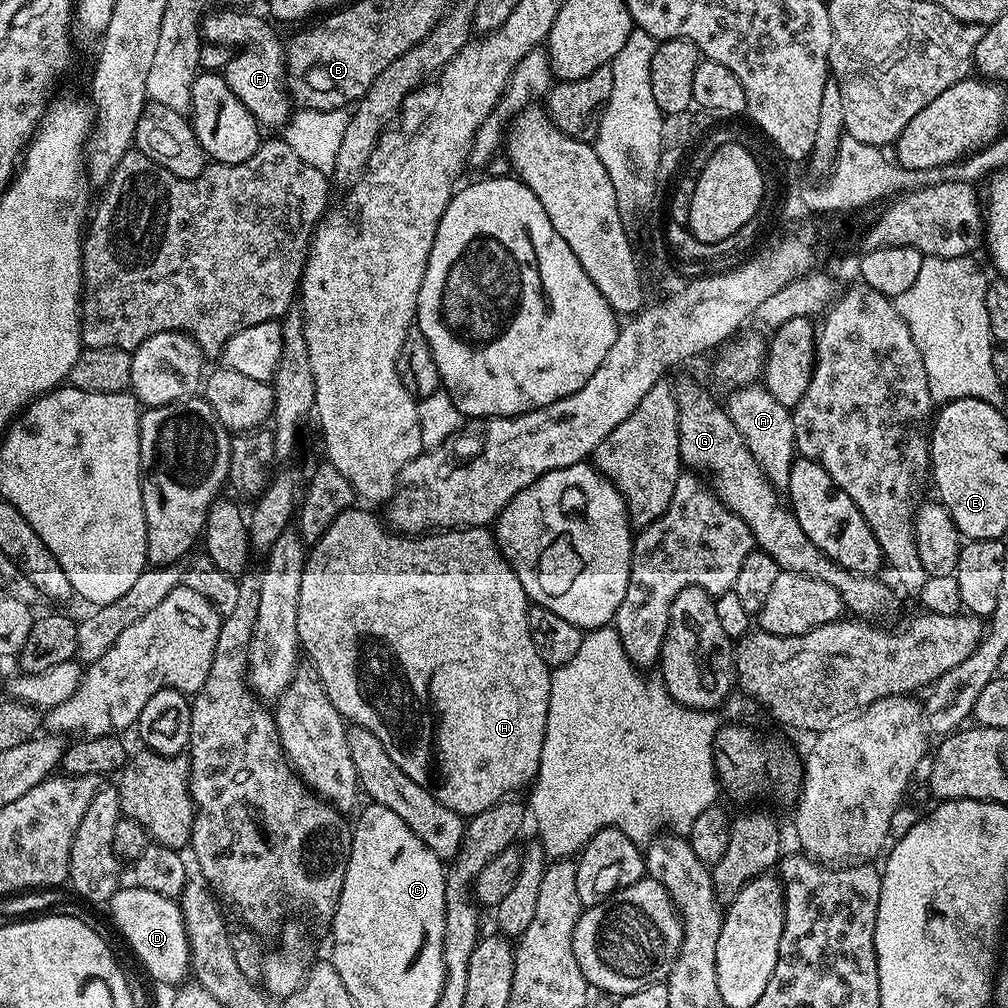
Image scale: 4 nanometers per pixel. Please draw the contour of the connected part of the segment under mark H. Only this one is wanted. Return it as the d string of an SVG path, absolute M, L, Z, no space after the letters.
M353 506L347 508L342 514L338 514L338 518L334 518L334 522L326 530L326 534L322 534L322 538L318 538L318 542L311 545L310 551L307 553L304 569L302 570L302 591L298 594L298 638L300 639L300 647L306 653L306 656L308 652L309 657L307 656L307 659L312 667L315 668L318 678L330 698L330 702L334 702L334 710L338 710L338 714L343 716L345 721L352 724L361 724L366 730L370 730L370 734L374 734L374 738L378 738L378 742L382 742L382 746L386 746L386 754L390 754L390 758L394 758L394 766L398 766L410 778L414 778L414 782L430 786L430 791L436 795L438 802L442 802L450 810L459 812L465 818L474 817L482 810L494 806L500 800L516 794L519 788L527 789L538 774L538 766L542 758L542 742L546 734L546 718L548 717L548 707L550 706L552 672L548 664L542 662L538 650L534 650L534 638L530 638L530 626L528 625L530 601L528 595L526 590L522 590L522 582L518 582L518 574L514 574L510 562L506 562L506 558L500 553L500 548L496 545L495 535L487 527L433 530L427 534L420 535L399 534L385 527L382 520L382 525L380 525L380 520L374 513L367 512L366 509L360 507Z

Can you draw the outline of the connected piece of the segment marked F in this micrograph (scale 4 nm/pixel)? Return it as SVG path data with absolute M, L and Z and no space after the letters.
M279 43L265 48L240 50L222 69L224 81L234 90L238 102L254 114L254 118L265 129L283 129L294 112L294 104L286 87L286 56Z

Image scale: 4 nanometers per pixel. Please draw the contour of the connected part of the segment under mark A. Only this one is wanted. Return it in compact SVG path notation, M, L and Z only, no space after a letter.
M759 383L731 389L727 396L728 417L734 422L734 426L738 426L738 434L742 434L742 438L750 452L754 454L758 466L762 466L764 476L777 490L787 489L792 462L798 456L790 409L782 406L782 402L778 402L778 398L774 398L774 394L770 394L768 389Z

